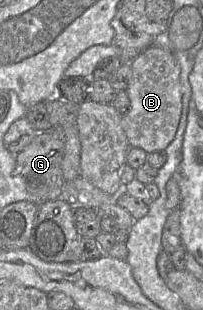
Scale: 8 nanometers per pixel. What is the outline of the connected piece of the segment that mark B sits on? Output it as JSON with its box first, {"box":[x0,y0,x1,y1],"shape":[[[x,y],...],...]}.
{"box":[122,45,182,153],"shape":[[[151,45],[138,54],[130,63],[131,78],[126,89],[130,99],[130,108],[122,114],[122,127],[131,146],[143,149],[147,153],[165,151],[176,135],[182,110],[180,67],[169,49]]]}

